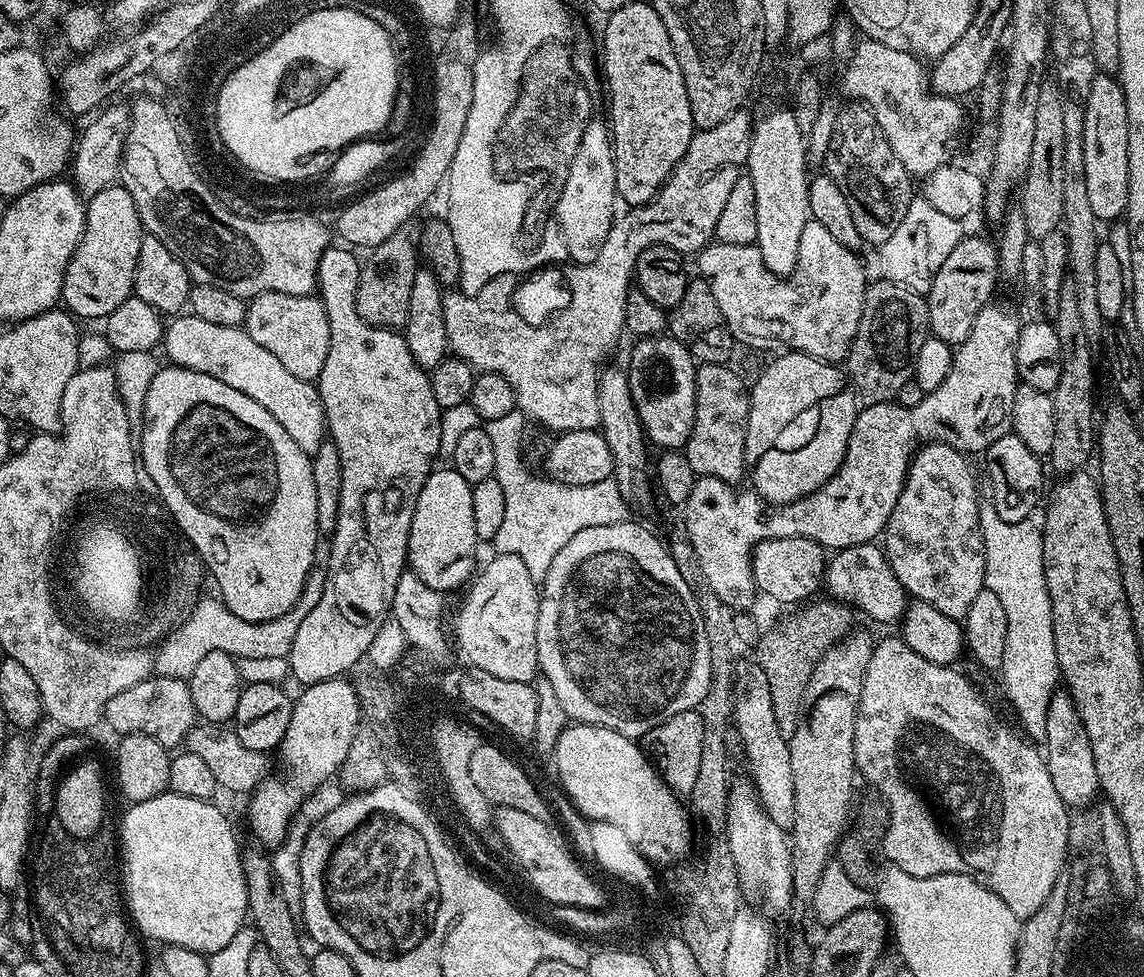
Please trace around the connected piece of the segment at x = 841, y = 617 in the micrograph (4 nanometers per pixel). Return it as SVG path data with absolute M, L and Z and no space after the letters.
M831 598L820 599L813 599L789 611L792 613L781 624L774 625L769 632L767 629L754 646L754 660L760 665L762 674L766 674L777 717L785 718L784 716L791 714L792 708L799 709L803 705L804 691L810 682L814 666L824 656L824 651L834 647L837 640L844 639L853 627L853 609L849 605Z

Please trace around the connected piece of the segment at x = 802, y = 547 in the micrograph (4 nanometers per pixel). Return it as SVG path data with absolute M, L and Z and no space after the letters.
M810 538L764 540L752 550L752 573L757 589L780 604L792 604L788 606L799 605L821 591L825 567L826 550Z

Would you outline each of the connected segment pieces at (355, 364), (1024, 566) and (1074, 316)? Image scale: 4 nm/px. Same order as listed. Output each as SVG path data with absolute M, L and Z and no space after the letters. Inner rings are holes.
M330 246L323 252L322 258L319 259L318 274L316 275L317 291L324 304L327 321L330 322L330 348L327 351L325 365L322 366L322 374L319 375L316 385L320 400L323 403L328 436L339 454L341 477L339 512L336 515L335 530L330 534L330 540L332 542L330 544L328 564L326 563L325 569L327 574L326 586L323 587L322 596L319 598L317 606L314 606L313 610L310 610L306 618L302 620L302 625L298 626L298 631L294 636L294 643L288 655L289 671L293 678L295 676L302 686L337 679L349 673L356 662L363 655L371 651L374 635L376 635L382 623L382 612L384 611L385 613L388 608L385 594L386 589L388 589L388 586L386 586L386 578L394 578L394 583L396 584L392 584L390 588L395 589L398 584L398 578L406 570L409 534L410 526L413 524L414 506L417 505L418 494L421 493L422 486L425 485L426 478L433 469L434 463L432 464L432 460L435 458L442 442L442 416L444 416L444 412L438 406L437 398L434 397L434 390L429 373L414 362L413 355L410 354L409 347L406 346L403 335L399 331L390 328L375 327L370 323L366 323L358 315L356 292L358 278L360 277L361 261L354 256L356 254L351 249L344 246L339 247Z
M984 502L980 505L980 529L982 530L982 542L984 543L984 586L994 590L995 596L1002 601L1002 607L1006 613L1006 651L1002 653L1002 666L998 670L998 676L1004 679L1004 692L1016 711L1016 716L1024 726L1023 733L1034 742L1043 742L1046 738L1046 710L1050 710L1050 698L1061 683L1060 667L1058 666L1058 654L1054 650L1054 618L1050 606L1050 590L1046 590L1046 570L1044 569L1044 533L1039 523L1032 524L1031 519L1022 522L1002 522L994 510L991 502Z
M1070 279L1065 280L1062 286L1054 316L1058 342L1062 345L1062 375L1058 378L1058 386L1050 394L1054 402L1054 446L1050 461L1053 470L1060 472L1056 474L1067 474L1081 471L1091 456L1093 459L1094 445L1098 440L1097 408L1092 401L1093 345L1086 334L1086 326L1082 326L1082 317L1078 315L1078 298L1074 294L1074 282Z

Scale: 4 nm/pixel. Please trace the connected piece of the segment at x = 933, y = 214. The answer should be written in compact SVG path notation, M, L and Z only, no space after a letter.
M922 198L913 199L898 230L894 230L894 234L879 245L879 275L911 292L927 294L934 282L934 274L938 274L942 262L946 262L950 250L954 250L954 246L958 246L958 242L965 237L965 229L960 228L963 228L961 221L950 218L950 214L934 210L934 206Z

